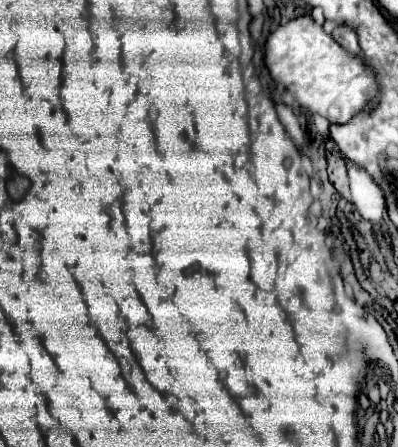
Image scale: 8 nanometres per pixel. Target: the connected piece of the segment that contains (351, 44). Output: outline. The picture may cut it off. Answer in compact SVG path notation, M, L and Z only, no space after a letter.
M340 25L340 27L334 29L334 35L332 37L350 55L360 55L360 45L358 45L358 37L356 37L354 29L350 29L346 25Z

